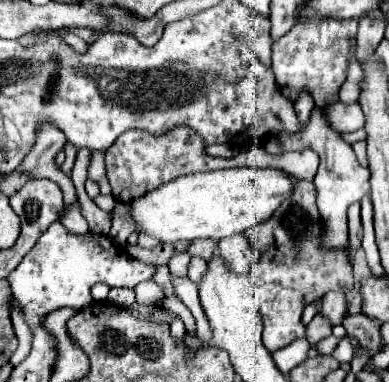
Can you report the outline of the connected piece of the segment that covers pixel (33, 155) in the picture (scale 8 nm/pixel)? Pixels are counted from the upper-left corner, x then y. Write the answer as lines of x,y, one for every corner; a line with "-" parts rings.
43,126
39,130
37,144
31,148
27,158
19,166
21,172
27,172
27,174
31,174
35,178
49,178
55,184
59,184
59,188
65,194
65,208
63,208
59,220
65,216
65,210
71,208
77,202
73,182
67,180
67,176
55,164
55,154
59,150
63,150
65,144
67,144
67,138
63,136
63,132
59,132
55,126

